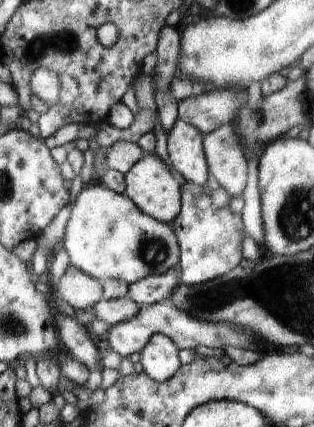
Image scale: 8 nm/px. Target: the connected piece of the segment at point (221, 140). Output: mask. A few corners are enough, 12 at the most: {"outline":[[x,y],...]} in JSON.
{"outline":[[234,125],[203,136],[208,174],[231,197],[246,190],[248,162]]}

